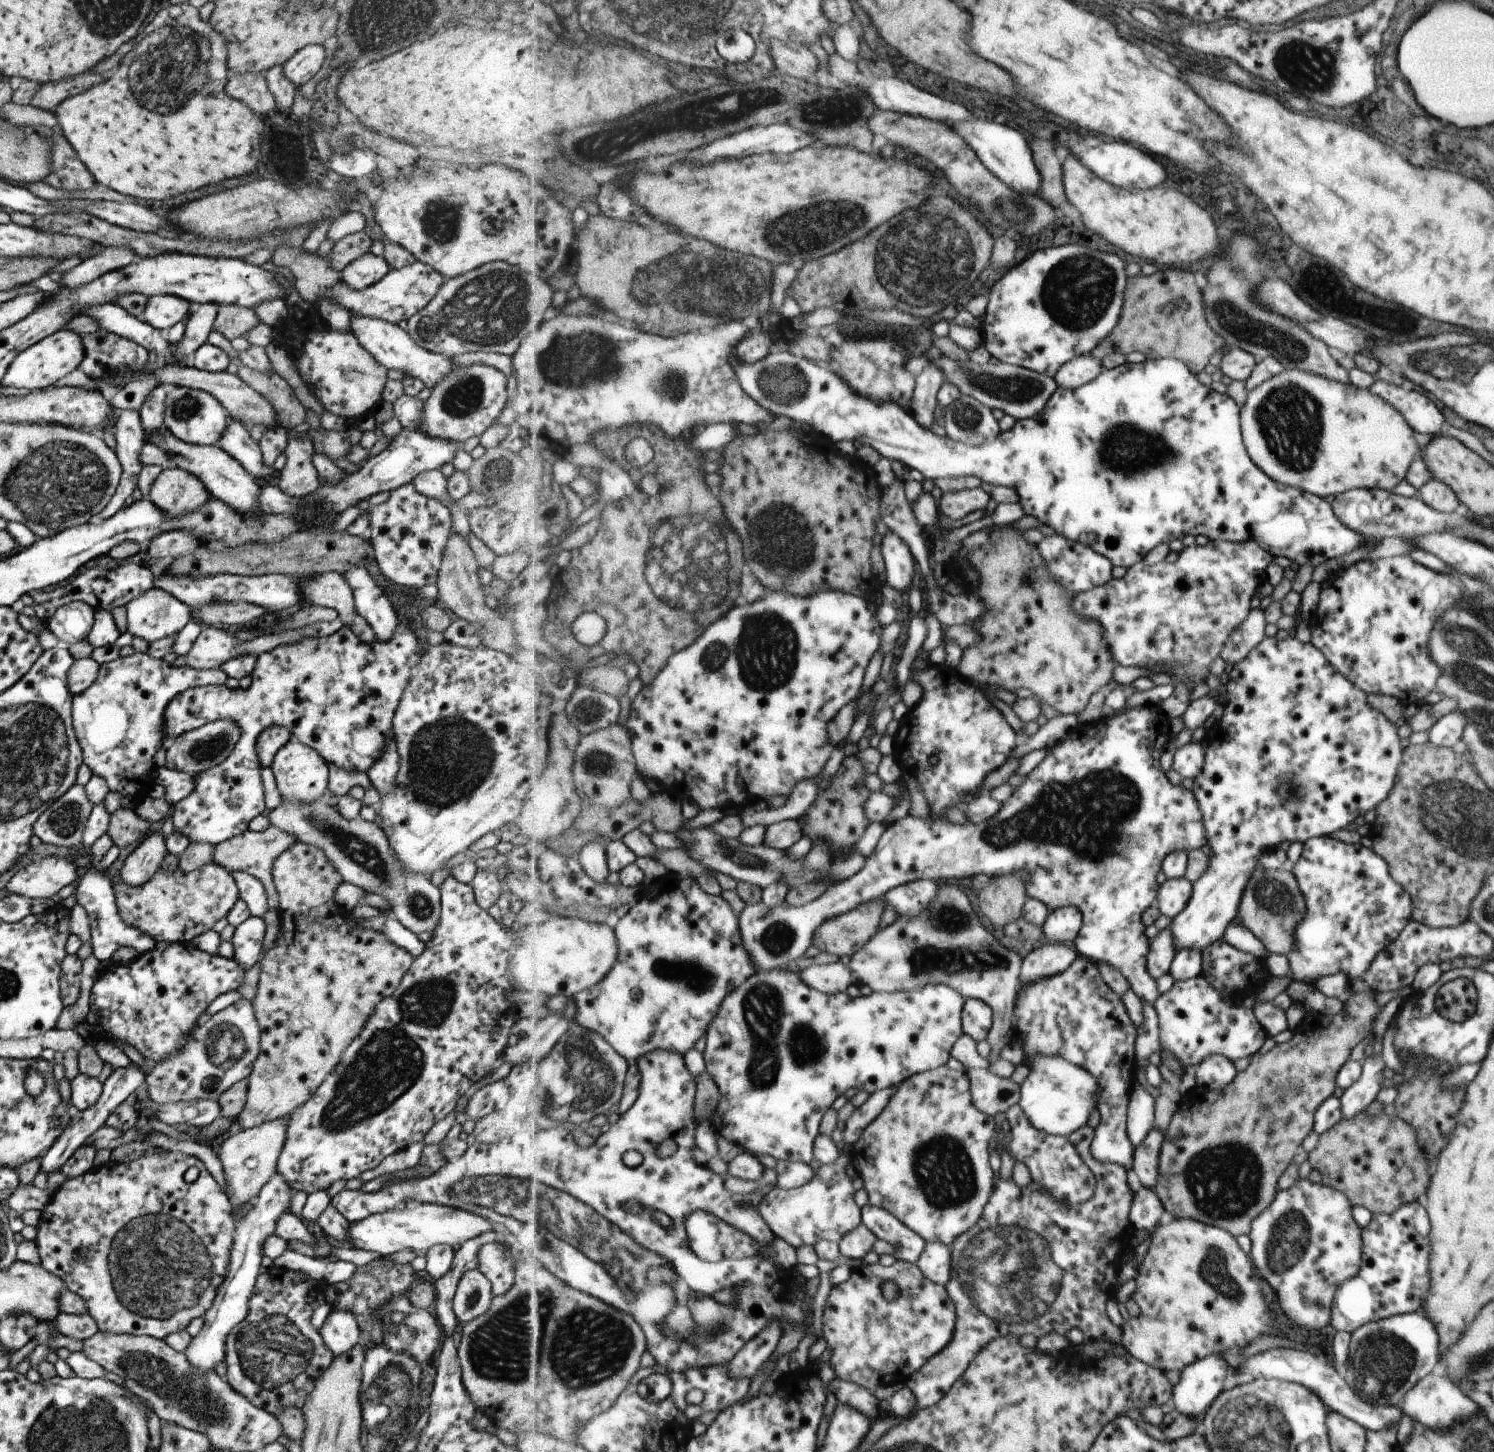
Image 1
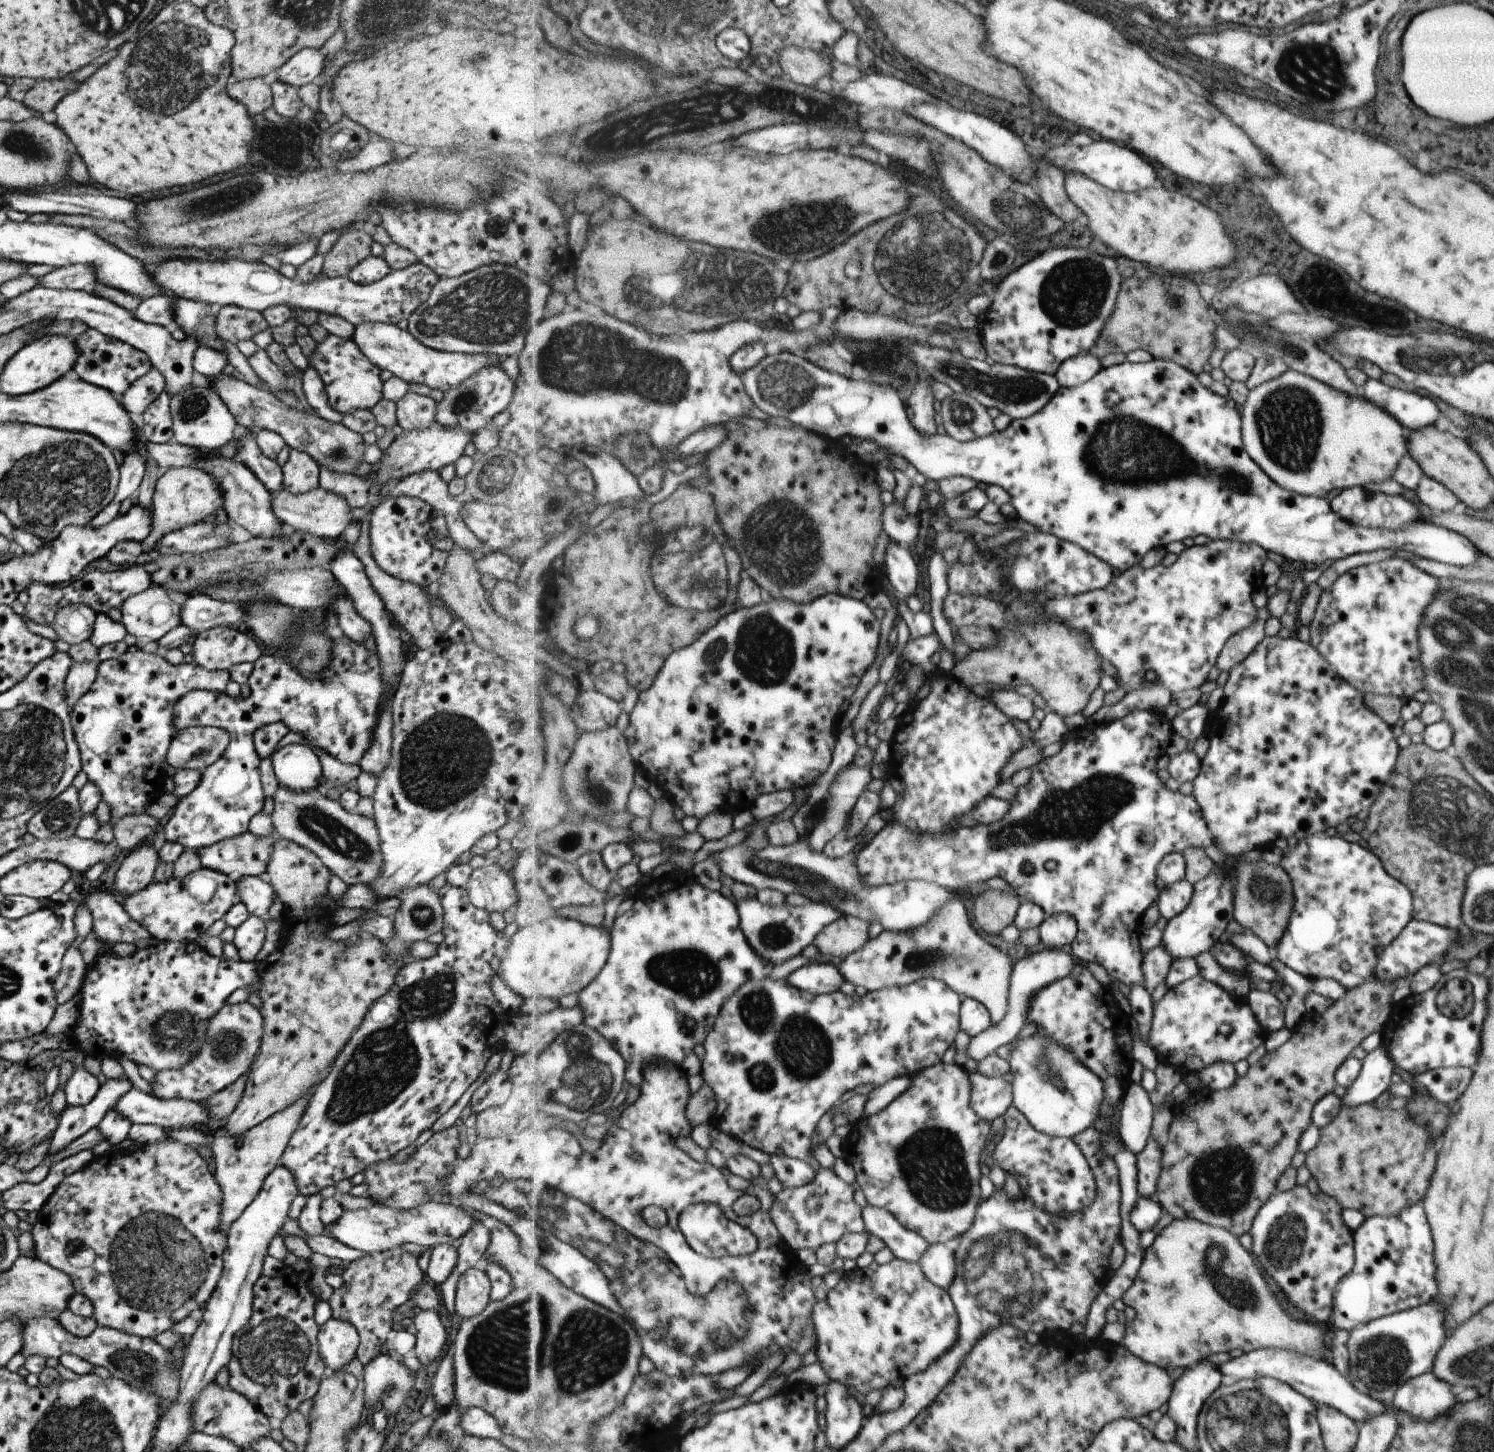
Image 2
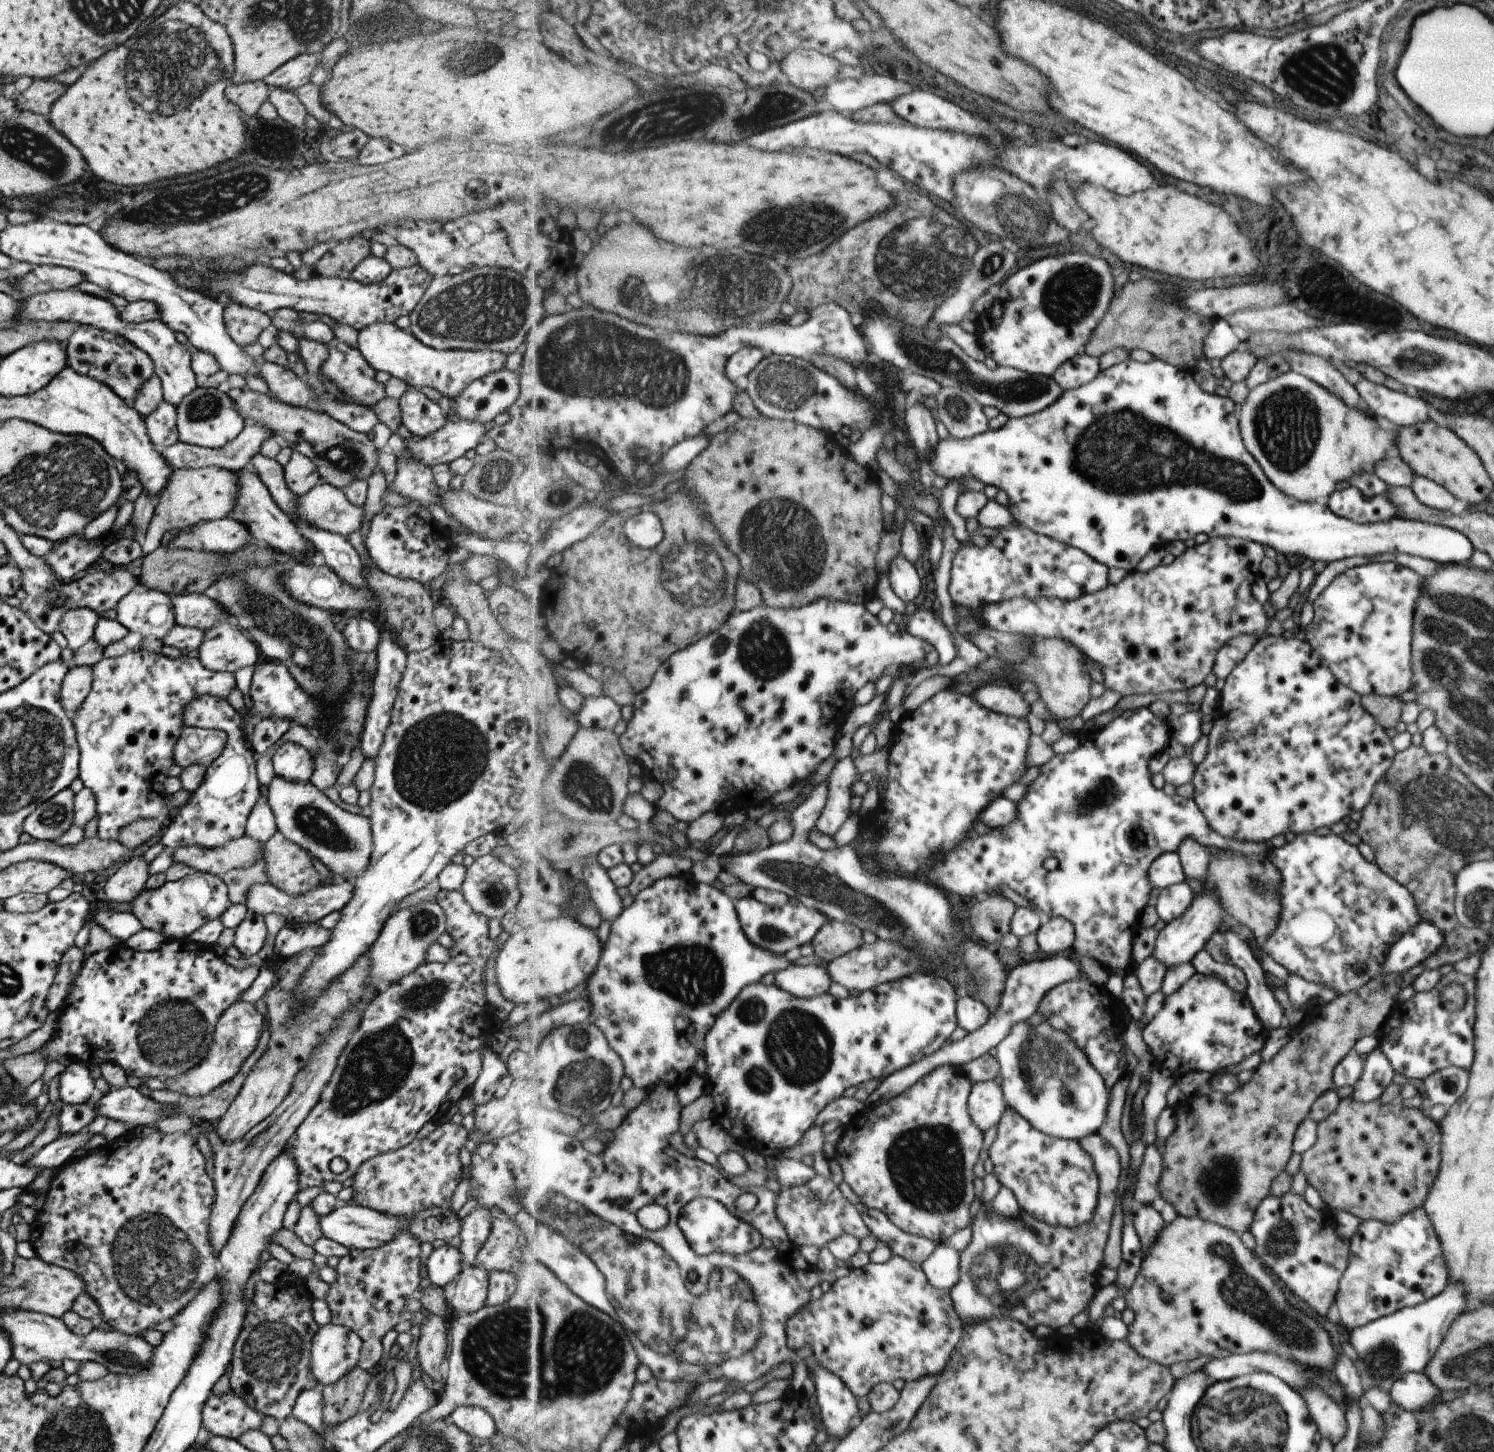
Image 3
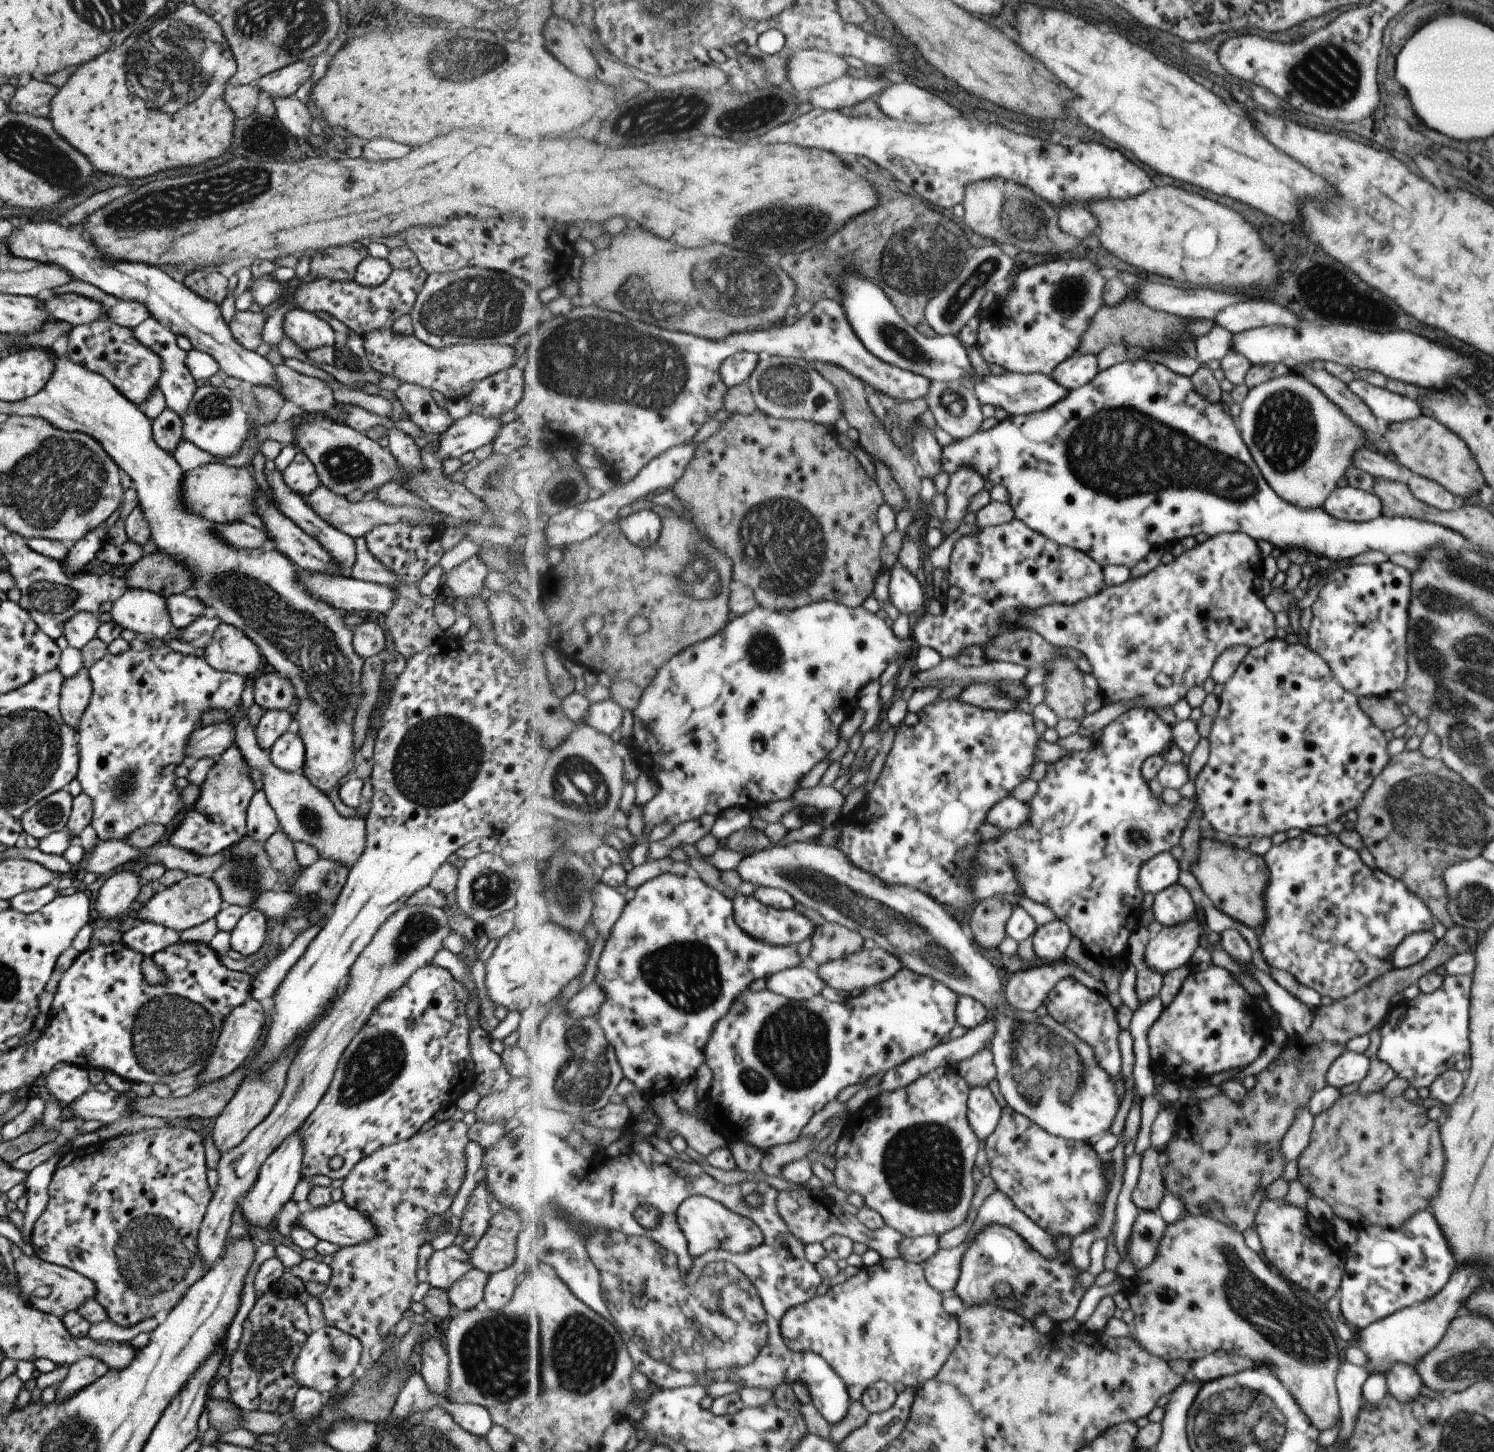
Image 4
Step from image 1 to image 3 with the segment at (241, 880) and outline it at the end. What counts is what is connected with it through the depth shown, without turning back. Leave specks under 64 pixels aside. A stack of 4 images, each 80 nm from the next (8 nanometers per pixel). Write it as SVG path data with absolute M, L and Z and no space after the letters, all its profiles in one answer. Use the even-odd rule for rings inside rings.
M338 880L331 885L321 885L316 888L311 888L311 890L307 890L305 894L299 894L299 896L289 896L289 894L277 890L277 888L270 883L253 884L253 886L247 890L247 896L245 896L245 900L242 904L245 904L248 912L259 914L259 916L263 918L267 914L277 914L277 916L285 918L286 922L291 923L291 925L296 925L300 922L318 923L323 916L344 908L345 904L351 900L351 894L353 894L353 884L351 884L351 881L343 880Z

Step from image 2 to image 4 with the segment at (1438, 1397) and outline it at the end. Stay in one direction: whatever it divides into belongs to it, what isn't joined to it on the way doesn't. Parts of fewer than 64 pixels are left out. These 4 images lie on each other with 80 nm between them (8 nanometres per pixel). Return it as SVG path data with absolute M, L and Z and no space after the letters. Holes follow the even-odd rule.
M1401 1363L1394 1364L1385 1379L1387 1392L1401 1403L1413 1401L1424 1385L1413 1367Z

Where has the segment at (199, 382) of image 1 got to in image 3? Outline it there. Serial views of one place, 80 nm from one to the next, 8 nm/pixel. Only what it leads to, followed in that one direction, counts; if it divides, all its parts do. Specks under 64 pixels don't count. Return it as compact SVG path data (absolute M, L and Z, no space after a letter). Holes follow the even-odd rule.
M246 388L240 389L241 392L235 400L231 399L237 414L241 414L243 420L249 418L257 426L267 426L267 430L271 430L292 452L311 460L319 478L323 478L330 486L342 490L354 480L365 481L372 474L372 470L378 467L377 450L365 434L353 432L325 413L293 407L278 399L273 400L269 396L244 389Z

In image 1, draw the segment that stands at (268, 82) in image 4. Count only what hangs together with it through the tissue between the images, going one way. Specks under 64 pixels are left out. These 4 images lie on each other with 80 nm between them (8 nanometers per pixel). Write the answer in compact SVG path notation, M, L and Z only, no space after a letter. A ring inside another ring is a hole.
M308 45L295 52L282 66L283 75L295 87L301 87L316 74L324 60L324 46Z

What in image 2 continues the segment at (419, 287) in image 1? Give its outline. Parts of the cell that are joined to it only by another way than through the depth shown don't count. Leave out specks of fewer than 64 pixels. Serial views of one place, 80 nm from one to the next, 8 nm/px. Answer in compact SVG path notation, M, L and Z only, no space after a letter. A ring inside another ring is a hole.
M234 259L217 262L165 260L148 269L161 288L169 288L175 296L189 300L214 304L216 307L234 305L259 313L271 306L285 305L319 314L335 314L353 327L365 323L396 325L399 320L406 320L419 304L427 300L431 286L438 280L429 268L417 262L403 269L391 269L381 280L365 285L354 284L346 277L328 278L323 275L304 283L296 278L289 280L259 261L249 263Z

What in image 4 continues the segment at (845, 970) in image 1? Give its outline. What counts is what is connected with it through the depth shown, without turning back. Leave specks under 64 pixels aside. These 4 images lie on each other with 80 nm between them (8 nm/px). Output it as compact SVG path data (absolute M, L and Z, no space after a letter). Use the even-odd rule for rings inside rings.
M809 962L782 970L767 980L767 989L793 1000L809 1000L820 995L826 982Z

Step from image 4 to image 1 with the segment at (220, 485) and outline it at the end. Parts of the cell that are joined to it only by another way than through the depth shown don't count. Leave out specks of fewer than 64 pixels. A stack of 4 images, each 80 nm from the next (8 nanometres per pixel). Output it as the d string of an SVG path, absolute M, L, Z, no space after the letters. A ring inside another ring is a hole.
M174 467L162 470L145 498L163 514L176 517L200 508L211 496L195 476Z

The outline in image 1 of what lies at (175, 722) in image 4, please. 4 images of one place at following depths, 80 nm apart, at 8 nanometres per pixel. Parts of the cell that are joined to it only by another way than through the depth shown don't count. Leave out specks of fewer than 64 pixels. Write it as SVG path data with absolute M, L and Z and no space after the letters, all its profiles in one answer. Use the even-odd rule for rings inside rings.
M135 652L131 654L131 656L127 657L118 657L116 660L112 662L101 664L98 669L97 679L89 686L84 692L80 694L73 695L71 700L71 711L70 716L72 719L72 728L74 731L74 736L78 746L80 747L82 753L82 763L87 766L91 770L92 775L99 776L106 781L107 787L110 792L118 792L122 797L120 799L120 807L133 807L141 798L146 796L146 792L148 791L148 786L151 786L153 782L156 782L155 778L155 770L156 766L152 762L152 757L155 752L160 749L165 749L163 744L163 739L165 736L163 735L163 714L167 704L182 691L188 690L192 687L199 687L202 685L223 685L226 680L226 675L220 669L206 669L203 671L197 671L193 668L187 667L184 665L183 667L175 668L167 663L165 663L162 659L153 659L150 658L146 653ZM105 833L99 837L98 840L93 842L93 845L89 848L91 857L90 865L88 868L81 871L79 879L74 884L75 891L73 893L76 904L83 908L85 913L87 913L89 929L91 932L91 940L89 944L92 948L93 956L95 956L99 961L110 959L113 952L122 947L133 948L137 953L141 954L154 950L156 945L151 938L148 938L146 935L139 934L135 928L126 926L121 921L115 907L112 886L110 885L106 872L93 869L111 846L114 845Z

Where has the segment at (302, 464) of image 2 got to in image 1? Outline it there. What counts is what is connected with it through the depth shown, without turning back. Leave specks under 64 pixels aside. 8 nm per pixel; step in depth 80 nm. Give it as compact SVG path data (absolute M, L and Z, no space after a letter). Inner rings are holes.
M299 426L293 427L293 430L286 434L284 453L287 460L274 483L280 492L295 499L314 492L321 484L310 460L316 448L303 432L303 426ZM293 434L299 434L299 438L295 438Z

